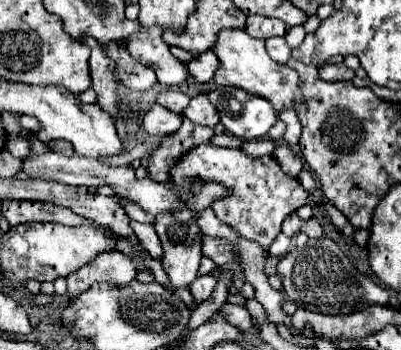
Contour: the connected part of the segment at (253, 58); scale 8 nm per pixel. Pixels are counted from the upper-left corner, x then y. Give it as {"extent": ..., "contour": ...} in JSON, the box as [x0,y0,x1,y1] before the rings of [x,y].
{"extent":[211,29,301,111],"contour":[[[221,29],[217,33],[215,45],[211,51],[219,57],[221,65],[215,71],[215,85],[237,85],[241,89],[247,89],[249,93],[257,93],[261,97],[267,97],[275,111],[281,111],[285,107],[291,107],[295,99],[301,99],[301,93],[297,93],[297,73],[287,65],[277,65],[265,51],[265,41],[255,39],[247,35],[243,29]]]}

